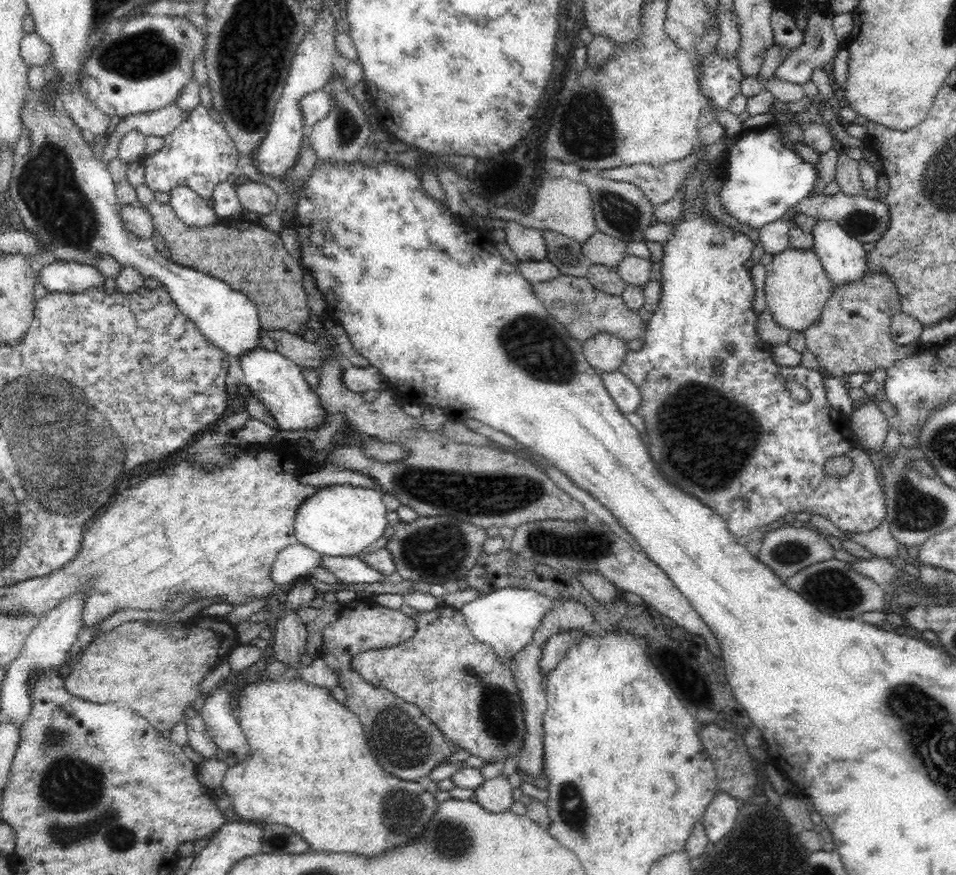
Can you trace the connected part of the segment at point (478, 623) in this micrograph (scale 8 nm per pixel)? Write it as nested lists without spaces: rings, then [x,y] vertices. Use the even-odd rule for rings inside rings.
[[[506,588],[492,594],[481,595],[473,602],[464,605],[460,611],[465,616],[471,633],[478,642],[490,645],[504,662],[510,662],[522,648],[533,642],[533,634],[541,625],[546,613],[555,607],[550,599],[534,590]]]

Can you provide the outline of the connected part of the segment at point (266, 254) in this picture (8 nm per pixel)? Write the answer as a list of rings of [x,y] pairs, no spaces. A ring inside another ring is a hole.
[[[157,201],[148,205],[147,211],[165,240],[169,258],[182,266],[208,273],[246,296],[255,304],[262,329],[268,332],[284,330],[294,335],[301,335],[306,329],[311,314],[303,286],[304,270],[300,261],[284,249],[278,233],[242,220],[228,222],[224,219],[203,229],[186,227],[171,205],[160,205]]]

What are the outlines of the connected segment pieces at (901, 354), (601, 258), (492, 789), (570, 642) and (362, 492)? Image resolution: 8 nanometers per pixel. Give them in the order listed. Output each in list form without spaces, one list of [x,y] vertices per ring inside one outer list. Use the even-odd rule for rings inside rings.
[[[882,273],[864,274],[853,285],[844,285],[831,293],[818,324],[805,332],[808,353],[813,354],[820,367],[836,378],[876,370],[888,372],[894,364],[904,362],[918,352],[917,345],[901,348],[890,337],[891,319],[899,310],[898,293],[890,277]]]
[[[597,230],[581,246],[581,251],[586,259],[590,259],[593,265],[617,267],[628,254],[626,248],[627,244],[625,242]]]
[[[502,774],[494,780],[483,782],[474,790],[477,804],[480,804],[487,814],[510,812],[513,805],[512,793],[510,783],[503,778]]]
[[[564,631],[549,638],[541,650],[540,666],[544,673],[553,671],[565,658],[565,654],[590,633]]]
[[[350,485],[325,486],[302,500],[296,508],[294,536],[298,543],[321,557],[352,557],[383,536],[387,526],[386,513],[380,490]]]

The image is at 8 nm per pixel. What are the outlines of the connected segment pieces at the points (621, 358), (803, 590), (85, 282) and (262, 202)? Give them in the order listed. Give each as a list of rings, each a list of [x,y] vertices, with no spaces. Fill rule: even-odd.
[[[598,334],[582,345],[585,360],[598,374],[614,374],[627,360],[627,342],[610,334]]]
[[[833,558],[798,571],[792,578],[782,582],[788,589],[801,594],[802,598],[818,610],[841,619],[858,619],[862,612],[882,610],[887,603],[886,593],[880,585],[855,574],[846,561]]]
[[[62,261],[44,266],[39,280],[50,293],[80,294],[110,285],[96,267]]]
[[[248,181],[244,184],[235,184],[236,194],[242,208],[256,216],[268,216],[276,210],[277,195],[266,183]]]

